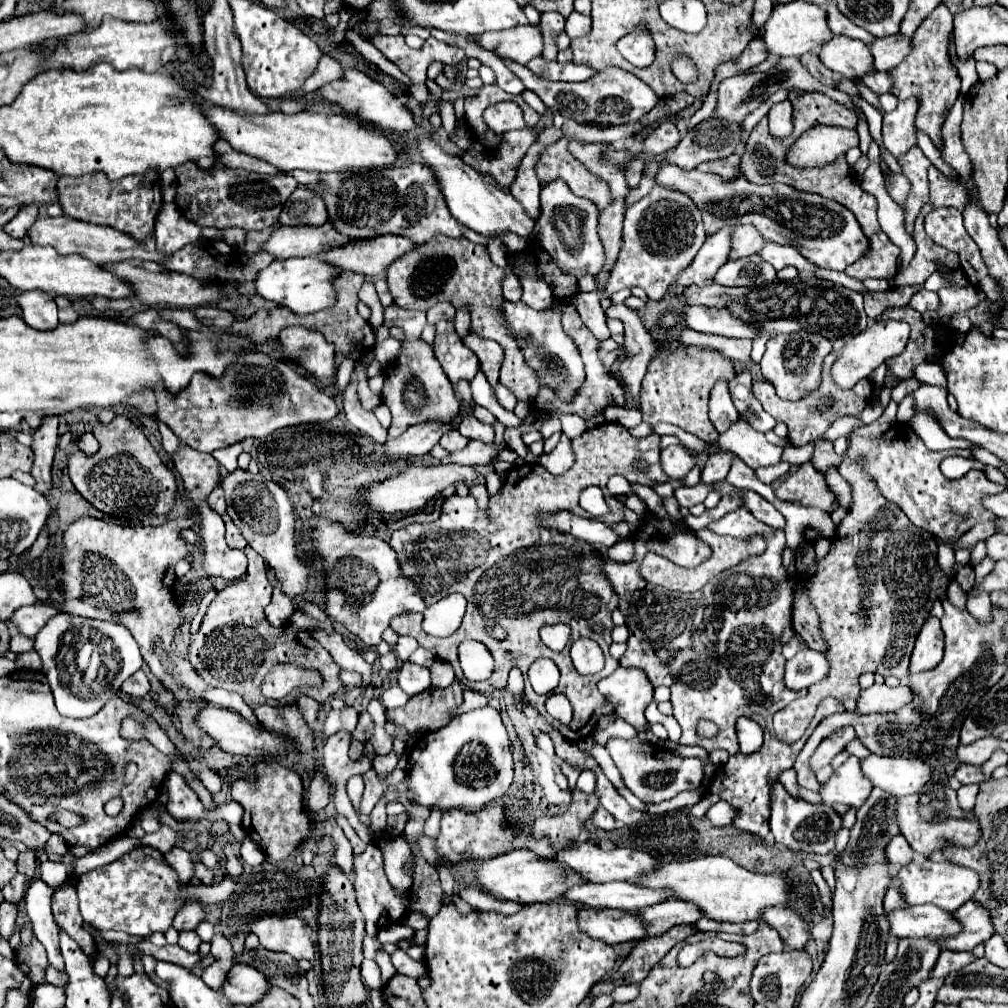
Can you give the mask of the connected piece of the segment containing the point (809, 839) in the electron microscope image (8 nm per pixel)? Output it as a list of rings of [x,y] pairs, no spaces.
[[[775,781],[771,783],[771,815],[769,815],[769,827],[775,837],[775,843],[785,845],[791,851],[805,851],[805,853],[819,853],[827,855],[835,849],[835,835],[843,827],[841,815],[825,805],[825,803],[807,803],[803,799],[795,799],[787,793],[787,789]]]

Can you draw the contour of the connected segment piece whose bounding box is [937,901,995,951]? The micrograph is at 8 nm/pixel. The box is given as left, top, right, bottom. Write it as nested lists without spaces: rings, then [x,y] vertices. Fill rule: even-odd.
[[[967,901],[953,915],[957,921],[961,921],[961,933],[957,937],[939,937],[937,943],[941,949],[971,951],[975,945],[987,941],[995,933],[987,909],[975,901]]]

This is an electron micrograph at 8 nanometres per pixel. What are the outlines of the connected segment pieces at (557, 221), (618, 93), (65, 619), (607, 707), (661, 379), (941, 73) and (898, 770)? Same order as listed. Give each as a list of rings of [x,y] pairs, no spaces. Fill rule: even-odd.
[[[557,179],[549,185],[541,187],[541,217],[537,219],[533,235],[545,247],[545,251],[553,257],[555,265],[577,279],[583,275],[597,275],[603,265],[603,245],[597,235],[597,217],[599,209],[593,201],[577,197],[569,191],[569,187]]]
[[[501,59],[501,61],[523,81],[523,85],[527,89],[533,90],[531,88],[534,86],[534,82],[537,82],[535,91],[547,107],[561,113],[565,119],[573,119],[573,121],[585,123],[585,125],[609,127],[609,125],[639,121],[645,113],[649,113],[655,107],[655,103],[659,99],[649,85],[645,85],[633,73],[617,69],[617,67],[597,71],[593,77],[589,77],[589,81],[583,81],[583,83],[555,83],[555,81],[543,81],[543,78],[529,71],[525,65],[513,63],[509,59]]]
[[[63,613],[51,617],[35,635],[35,651],[43,661],[43,673],[53,689],[55,705],[65,717],[95,715],[119,693],[121,683],[143,665],[137,641],[123,625]]]
[[[603,423],[603,425],[597,425],[595,429],[585,431],[577,439],[573,439],[571,447],[575,453],[575,465],[561,475],[551,475],[543,465],[537,465],[537,463],[519,465],[519,469],[511,469],[505,477],[501,491],[497,495],[489,497],[489,511],[481,511],[477,507],[473,495],[461,497],[461,495],[453,493],[451,497],[443,499],[441,515],[437,521],[409,523],[407,527],[393,531],[389,545],[397,553],[401,573],[405,573],[405,577],[409,577],[417,585],[425,603],[429,603],[429,599],[437,601],[439,597],[449,593],[453,587],[459,589],[459,585],[463,585],[467,581],[469,573],[475,569],[481,569],[483,575],[477,579],[477,585],[469,585],[469,589],[463,591],[463,595],[467,597],[467,613],[465,613],[463,623],[457,629],[457,633],[453,633],[445,639],[427,637],[427,633],[421,629],[423,617],[419,613],[403,613],[403,615],[393,617],[391,629],[399,635],[415,637],[421,647],[425,647],[427,651],[433,653],[433,657],[449,661],[455,669],[457,679],[465,687],[477,689],[477,691],[501,689],[507,681],[509,667],[513,667],[513,663],[505,659],[505,651],[519,653],[521,659],[517,661],[517,665],[521,667],[521,673],[525,677],[525,695],[530,704],[551,725],[555,725],[555,729],[565,739],[579,741],[579,737],[591,735],[591,731],[595,729],[595,723],[599,721],[601,715],[613,713],[613,705],[605,697],[601,697],[601,693],[597,691],[597,681],[603,675],[613,673],[615,667],[619,667],[619,663],[609,655],[609,645],[611,645],[609,631],[613,629],[611,609],[613,609],[613,599],[615,599],[615,607],[617,607],[617,595],[611,589],[609,581],[601,575],[599,563],[595,563],[595,559],[593,559],[593,545],[589,545],[581,539],[575,539],[573,535],[563,535],[555,529],[541,527],[535,521],[533,513],[535,511],[551,511],[553,513],[553,511],[569,509],[577,515],[583,515],[587,519],[599,519],[603,523],[623,521],[623,515],[621,515],[623,505],[607,491],[607,487],[605,487],[607,479],[611,475],[619,473],[627,481],[653,485],[653,483],[667,481],[667,477],[659,465],[659,435],[649,435],[649,437],[637,439],[619,423]],[[639,459],[647,463],[647,469],[639,471],[635,467],[635,463]],[[587,485],[597,485],[603,489],[603,495],[607,499],[611,513],[593,517],[591,513],[587,513],[579,507],[577,495]],[[501,533],[517,533],[523,537],[519,537],[521,541],[519,543],[515,541],[515,545],[511,545],[511,537],[509,537],[509,545],[507,543],[501,545],[499,543]],[[555,623],[565,623],[571,627],[571,639],[569,639],[567,647],[559,653],[545,647],[539,637],[539,629],[543,625],[555,625]],[[595,623],[603,625],[603,633],[595,633],[591,629]],[[493,627],[503,627],[507,631],[507,637],[497,641],[489,633],[489,629],[493,629]],[[579,637],[589,637],[589,639],[597,641],[599,647],[603,649],[603,653],[605,653],[603,675],[579,675],[577,669],[573,667],[571,657],[569,657],[569,645]],[[465,639],[481,641],[493,653],[495,673],[491,675],[491,679],[475,683],[463,675],[463,671],[459,667],[459,659],[457,659],[457,647]],[[541,657],[549,657],[561,671],[561,681],[559,681],[555,693],[563,693],[573,705],[571,727],[561,725],[545,711],[543,705],[545,705],[547,697],[537,695],[533,691],[531,683],[527,681],[527,669],[531,667],[531,663],[535,659],[541,659]]]
[[[689,345],[689,347],[661,349],[651,359],[647,375],[643,379],[643,389],[641,389],[643,421],[649,425],[671,423],[671,425],[677,425],[677,427],[697,435],[699,439],[703,439],[707,443],[713,443],[719,437],[719,433],[711,425],[709,415],[707,415],[709,393],[719,379],[733,381],[735,375],[737,375],[737,371],[735,371],[733,361],[713,347]]]
[[[941,3],[917,27],[917,31],[911,39],[911,51],[905,57],[905,61],[901,61],[901,65],[897,65],[895,69],[889,71],[895,79],[893,95],[897,95],[897,99],[907,99],[907,97],[913,97],[913,95],[919,97],[919,111],[917,111],[915,125],[931,137],[935,147],[941,145],[939,129],[943,125],[945,113],[949,111],[949,107],[955,103],[955,99],[959,95],[959,83],[961,83],[957,71],[953,69],[953,65],[949,61],[949,55],[947,55],[949,34],[952,30],[953,15]]]
[[[873,753],[861,761],[861,771],[873,787],[879,787],[893,797],[919,793],[931,777],[929,765],[917,759],[879,757]]]

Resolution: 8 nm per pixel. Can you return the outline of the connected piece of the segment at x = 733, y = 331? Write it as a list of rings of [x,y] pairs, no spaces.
[[[701,305],[685,307],[683,311],[683,325],[701,331],[701,333],[713,333],[713,335],[725,335],[725,337],[755,337],[755,329],[741,319],[735,319],[729,315],[727,309],[709,309]]]

